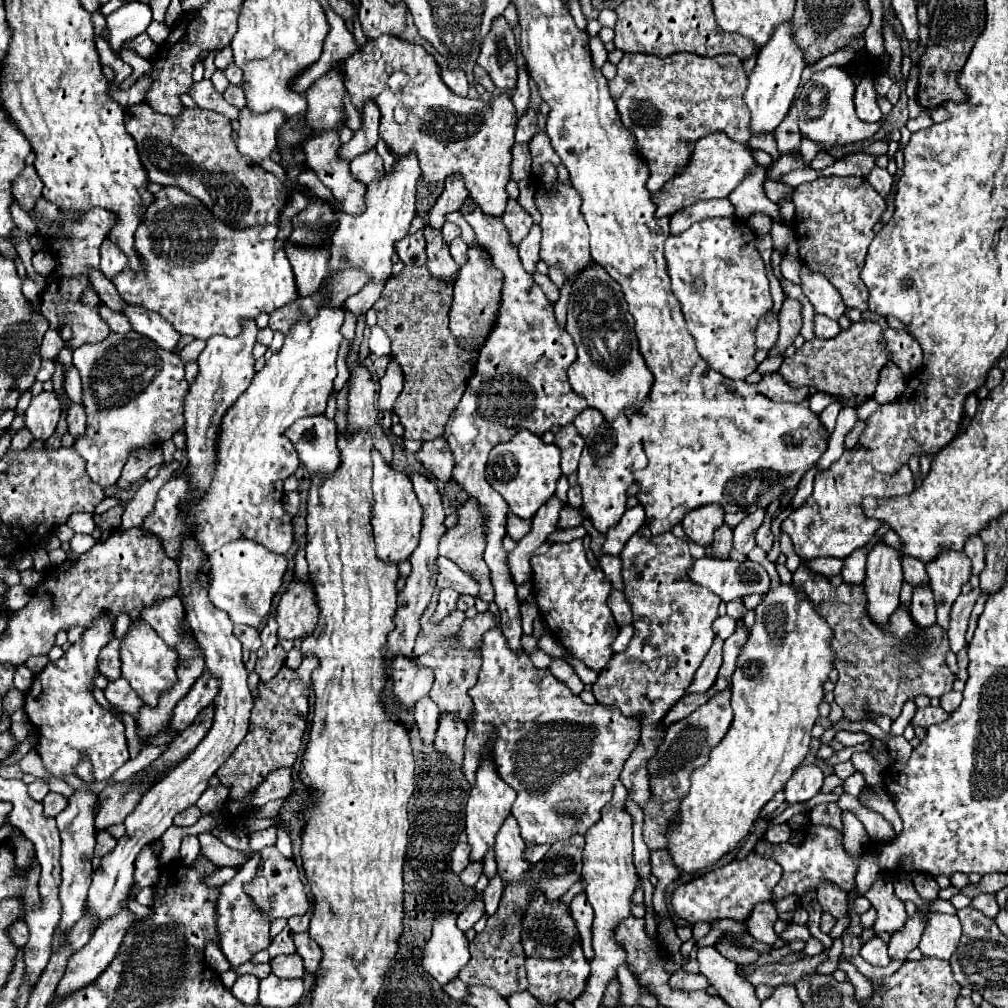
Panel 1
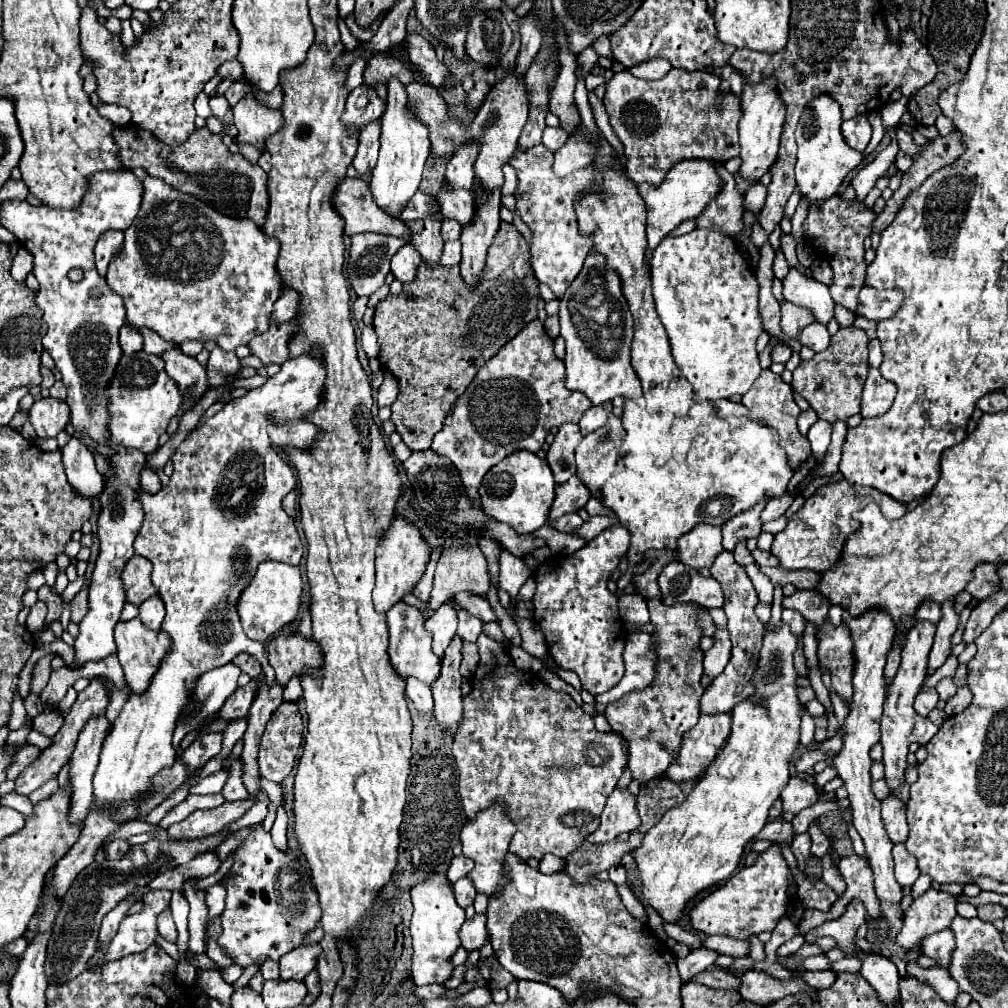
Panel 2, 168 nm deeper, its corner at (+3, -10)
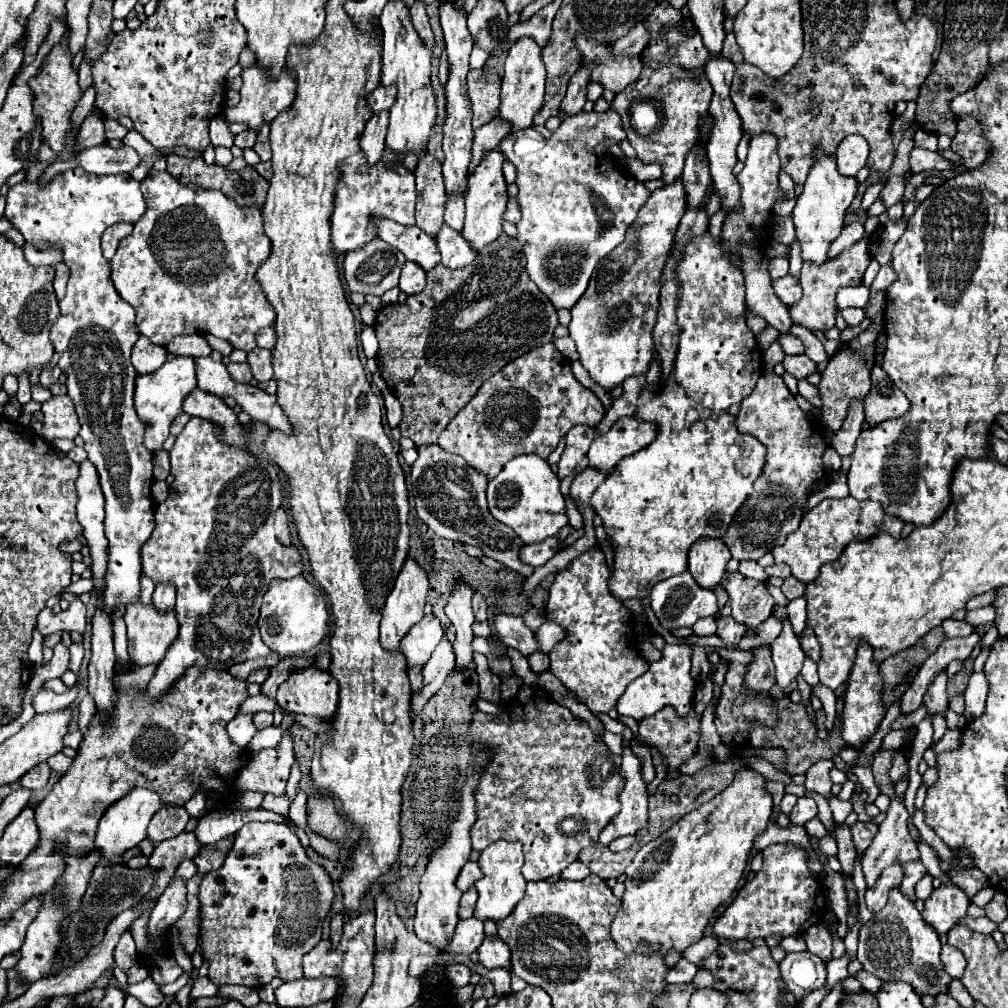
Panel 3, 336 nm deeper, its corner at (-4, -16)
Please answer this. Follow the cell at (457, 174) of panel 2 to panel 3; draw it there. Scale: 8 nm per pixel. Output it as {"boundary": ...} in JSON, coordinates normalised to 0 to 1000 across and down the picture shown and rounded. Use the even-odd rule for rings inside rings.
{"boundary":[[[491,117],[483,123],[479,123],[477,127],[471,129],[471,139],[469,139],[469,151],[467,151],[467,161],[465,161],[465,171],[469,171],[473,167],[473,163],[479,159],[479,155],[493,147],[495,141],[503,135],[503,123],[499,123],[499,119]]]}

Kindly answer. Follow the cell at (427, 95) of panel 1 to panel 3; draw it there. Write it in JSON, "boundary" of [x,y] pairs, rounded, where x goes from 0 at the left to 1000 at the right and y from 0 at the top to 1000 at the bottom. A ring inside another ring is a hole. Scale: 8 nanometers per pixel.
{"boundary":[[[527,38],[513,40],[505,56],[501,60],[501,73],[499,73],[499,85],[497,85],[497,119],[507,123],[507,131],[513,131],[517,127],[527,127],[531,113],[539,105],[539,93],[541,93],[541,67],[537,62],[537,48]]]}

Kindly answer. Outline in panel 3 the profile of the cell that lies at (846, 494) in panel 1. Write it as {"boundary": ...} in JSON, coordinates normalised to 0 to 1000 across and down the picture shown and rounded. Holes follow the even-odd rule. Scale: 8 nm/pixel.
{"boundary":[[[838,492],[838,494],[820,494],[814,500],[811,500],[809,504],[805,504],[793,524],[789,528],[785,528],[779,536],[779,540],[771,542],[765,546],[769,558],[779,558],[785,562],[785,569],[803,579],[813,571],[813,563],[820,558],[826,558],[834,552],[834,548],[838,546],[838,542],[844,536],[860,536],[864,534],[864,530],[870,530],[872,526],[882,528],[884,532],[892,534],[894,526],[896,526],[896,516],[890,512],[882,512],[874,498],[868,496],[848,496],[846,492]]]}

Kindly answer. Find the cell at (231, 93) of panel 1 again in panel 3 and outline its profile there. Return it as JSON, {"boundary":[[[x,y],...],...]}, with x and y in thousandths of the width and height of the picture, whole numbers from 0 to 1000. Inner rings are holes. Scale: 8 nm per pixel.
{"boundary":[[[241,129],[239,133],[233,135],[233,145],[237,147],[249,147],[253,143],[253,131],[249,129]]]}

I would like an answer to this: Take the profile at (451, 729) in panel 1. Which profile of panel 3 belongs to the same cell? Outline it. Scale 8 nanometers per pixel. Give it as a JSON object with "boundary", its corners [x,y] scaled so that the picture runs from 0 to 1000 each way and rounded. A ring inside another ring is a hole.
{"boundary":[[[455,579],[449,583],[449,591],[445,595],[445,599],[441,601],[441,609],[447,615],[449,623],[451,623],[451,637],[449,637],[449,645],[453,651],[453,667],[459,667],[467,657],[469,657],[469,625],[467,619],[471,617],[469,605],[467,605],[467,591],[469,587],[465,585],[465,581]]]}

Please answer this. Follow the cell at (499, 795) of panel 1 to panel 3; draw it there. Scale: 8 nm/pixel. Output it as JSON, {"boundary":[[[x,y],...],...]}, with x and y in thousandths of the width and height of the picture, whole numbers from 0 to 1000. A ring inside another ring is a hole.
{"boundary":[[[493,833],[493,835],[485,837],[481,843],[477,843],[473,857],[479,865],[479,871],[471,875],[471,881],[475,883],[471,911],[475,911],[475,913],[483,913],[483,911],[497,913],[513,899],[513,895],[519,891],[519,885],[521,885],[521,871],[517,867],[517,859],[519,859],[517,837]]]}

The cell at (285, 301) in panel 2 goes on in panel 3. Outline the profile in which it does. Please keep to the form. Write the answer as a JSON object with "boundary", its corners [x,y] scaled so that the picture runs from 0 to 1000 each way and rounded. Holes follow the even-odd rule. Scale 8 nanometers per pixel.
{"boundary":[[[265,323],[261,327],[257,327],[257,333],[255,333],[255,343],[257,345],[267,345],[271,347],[275,341],[275,329],[271,323]]]}

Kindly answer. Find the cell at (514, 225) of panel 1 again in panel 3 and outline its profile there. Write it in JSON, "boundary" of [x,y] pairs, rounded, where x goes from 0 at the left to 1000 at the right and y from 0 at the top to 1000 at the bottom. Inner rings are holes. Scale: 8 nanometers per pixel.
{"boundary":[[[497,232],[479,250],[473,252],[469,262],[455,268],[445,268],[434,262],[424,270],[424,284],[420,290],[404,296],[402,302],[384,302],[374,310],[372,329],[376,335],[376,369],[386,387],[400,403],[398,433],[408,435],[414,444],[434,440],[436,431],[453,413],[453,409],[473,391],[475,383],[495,369],[503,359],[519,349],[549,337],[553,323],[553,310],[543,294],[525,276],[519,250],[513,236]]]}

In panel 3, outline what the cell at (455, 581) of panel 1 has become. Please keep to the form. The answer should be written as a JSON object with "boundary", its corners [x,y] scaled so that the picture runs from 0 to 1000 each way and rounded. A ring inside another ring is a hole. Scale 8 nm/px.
{"boundary":[[[493,609],[489,615],[489,623],[493,627],[493,633],[507,643],[513,643],[517,649],[525,651],[529,647],[535,645],[531,633],[529,633],[529,625],[525,625],[519,619],[519,613],[509,611],[509,609]]]}

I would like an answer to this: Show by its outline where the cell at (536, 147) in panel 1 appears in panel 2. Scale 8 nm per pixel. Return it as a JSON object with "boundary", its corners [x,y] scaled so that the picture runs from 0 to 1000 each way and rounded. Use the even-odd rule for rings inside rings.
{"boundary":[[[540,127],[540,135],[538,135],[538,143],[544,147],[544,149],[548,149],[548,151],[552,151],[554,147],[558,147],[560,143],[562,143],[562,139],[563,139],[563,133],[558,129],[558,127]]]}

